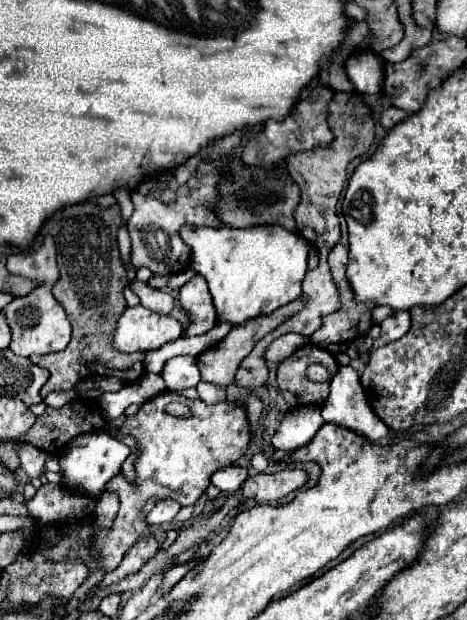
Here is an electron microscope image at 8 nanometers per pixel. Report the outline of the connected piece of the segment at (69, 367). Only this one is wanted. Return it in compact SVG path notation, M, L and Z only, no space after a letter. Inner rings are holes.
M86 201L80 205L66 207L58 211L52 219L46 221L46 231L56 241L60 279L52 287L52 295L66 309L72 325L72 341L64 351L48 353L40 359L40 367L50 371L48 383L42 387L42 397L50 391L74 389L74 385L90 375L108 377L114 375L124 383L136 381L144 373L144 355L142 353L118 353L112 347L112 335L116 329L118 317L126 309L126 299L122 289L126 287L126 271L120 261L116 233L122 225L120 207L100 207L96 201ZM112 235L112 245L110 245ZM112 249L112 259L110 259ZM112 263L112 275L110 275Z

